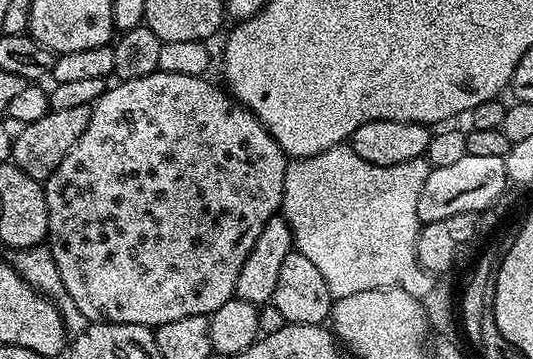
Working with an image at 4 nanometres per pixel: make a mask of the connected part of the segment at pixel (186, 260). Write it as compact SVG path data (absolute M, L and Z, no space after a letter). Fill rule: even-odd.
M155 71L147 78L131 78L106 87L100 98L91 106L87 130L83 138L63 158L59 169L61 176L61 252L59 251L59 278L63 278L66 294L79 306L79 314L95 324L138 324L156 329L160 324L179 322L179 318L212 316L223 302L234 299L235 281L255 238L263 234L263 226L281 212L283 178L287 157L268 130L251 114L249 108L234 100L224 87L212 84L204 75L167 73ZM93 183L93 188L85 184Z

